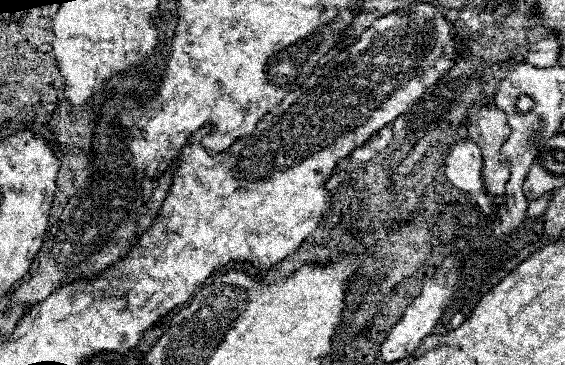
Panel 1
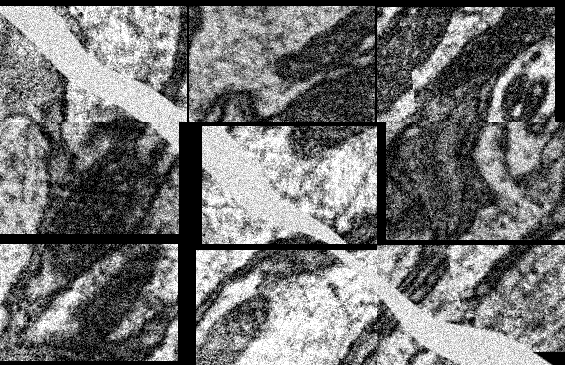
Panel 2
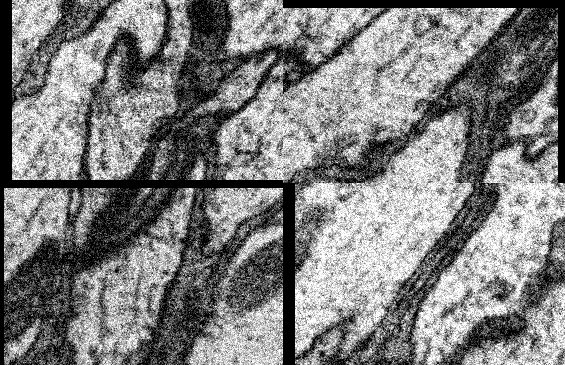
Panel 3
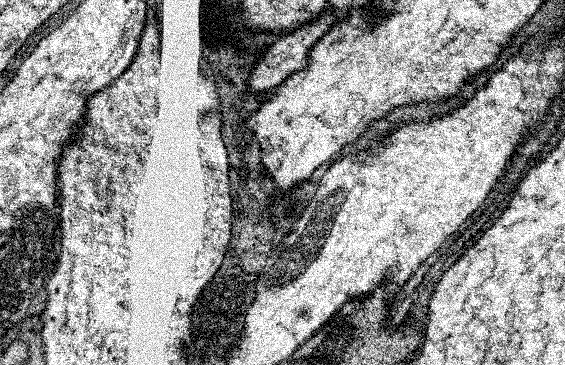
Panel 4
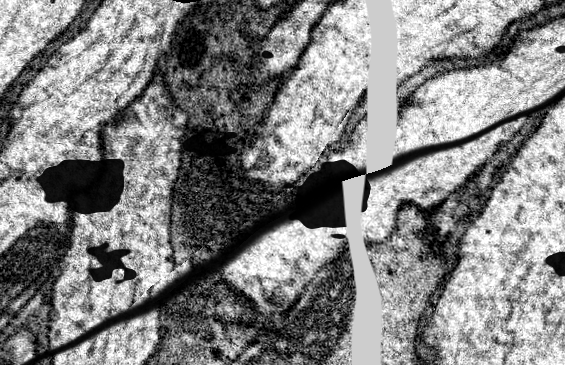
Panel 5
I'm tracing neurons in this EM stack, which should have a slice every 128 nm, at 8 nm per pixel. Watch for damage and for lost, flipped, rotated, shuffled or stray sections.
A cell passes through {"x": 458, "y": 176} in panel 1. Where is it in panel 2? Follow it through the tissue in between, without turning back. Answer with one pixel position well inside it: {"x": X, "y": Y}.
{"x": 499, "y": 228}

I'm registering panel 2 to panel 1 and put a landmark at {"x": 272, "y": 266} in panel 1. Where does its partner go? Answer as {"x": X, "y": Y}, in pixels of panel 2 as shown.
{"x": 277, "y": 288}

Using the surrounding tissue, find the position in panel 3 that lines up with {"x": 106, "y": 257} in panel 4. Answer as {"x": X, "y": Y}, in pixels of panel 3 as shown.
{"x": 126, "y": 269}

